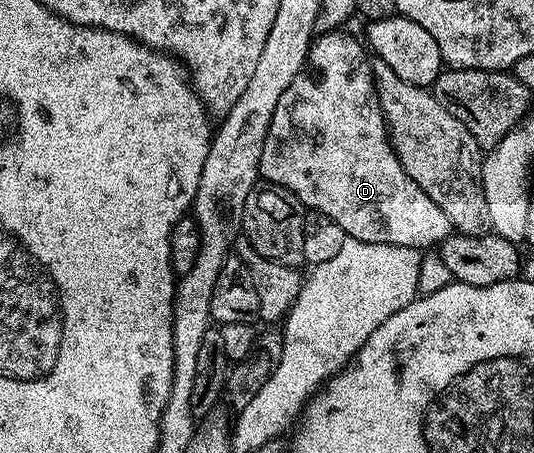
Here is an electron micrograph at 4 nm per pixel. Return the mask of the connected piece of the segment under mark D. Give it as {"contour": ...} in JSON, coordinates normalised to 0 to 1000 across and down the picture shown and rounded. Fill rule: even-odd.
{"contour":[[[610,68],[590,79],[577,119],[577,143],[581,152],[588,150],[596,159],[596,170],[562,166],[539,192],[539,201],[532,201],[532,210],[524,210],[524,227],[517,227],[517,245],[509,245],[509,267],[502,280],[502,294],[491,311],[487,369],[483,371],[489,397],[509,408],[528,408],[539,422],[547,422],[547,430],[554,430],[554,439],[562,439],[566,455],[575,464],[614,475],[614,483],[622,483],[622,492],[631,492],[648,521],[659,528],[674,528],[682,536],[734,536],[749,545],[772,545],[785,554],[803,552],[798,550],[803,541],[826,543],[828,534],[846,514],[839,475],[831,475],[831,466],[824,466],[824,457],[816,457],[816,448],[809,448],[809,439],[801,439],[801,430],[794,430],[783,419],[779,404],[757,377],[749,351],[740,342],[738,329],[730,320],[730,307],[723,298],[723,263],[715,256],[708,214],[700,205],[700,166],[693,159],[687,128],[678,128],[682,99],[676,88],[672,91],[663,82],[654,82],[648,68]]]}

